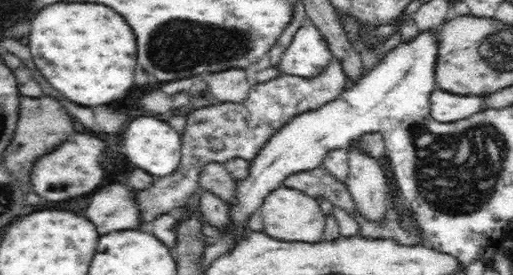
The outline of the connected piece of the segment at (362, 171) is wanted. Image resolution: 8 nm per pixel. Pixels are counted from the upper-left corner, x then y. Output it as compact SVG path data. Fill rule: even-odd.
M357 139L349 144L349 170L347 189L356 202L356 207L368 219L383 219L385 198L387 197L387 178L379 166L378 159L357 150Z

